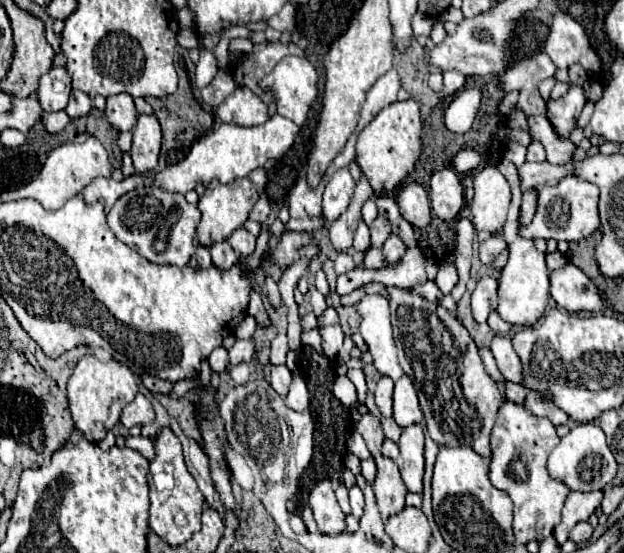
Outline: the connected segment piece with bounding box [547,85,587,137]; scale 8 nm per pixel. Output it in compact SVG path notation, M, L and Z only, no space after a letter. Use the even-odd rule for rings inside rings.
M571 85L569 93L565 97L561 97L557 101L547 101L551 125L561 137L567 137L573 131L575 121L585 103L587 103L587 99L585 99L585 91L581 85Z

